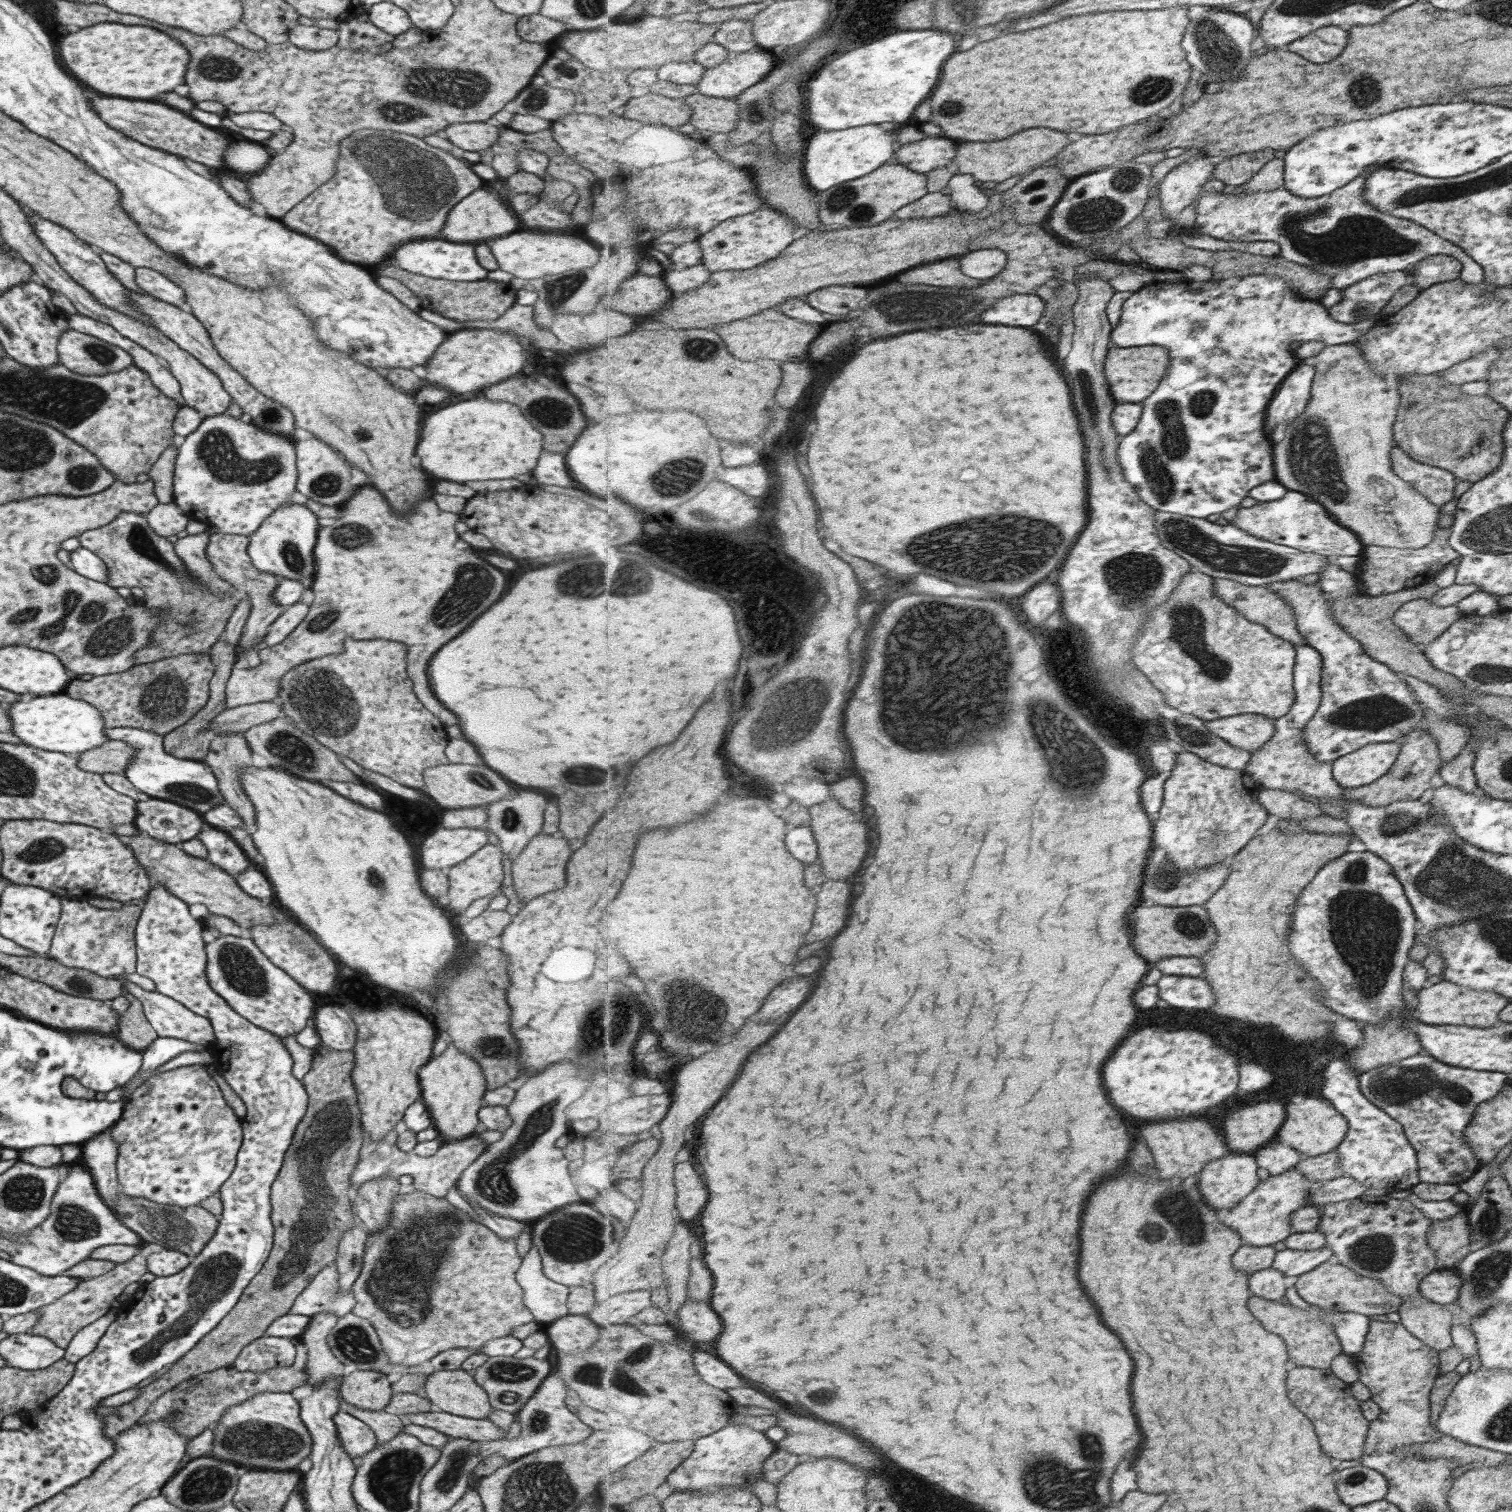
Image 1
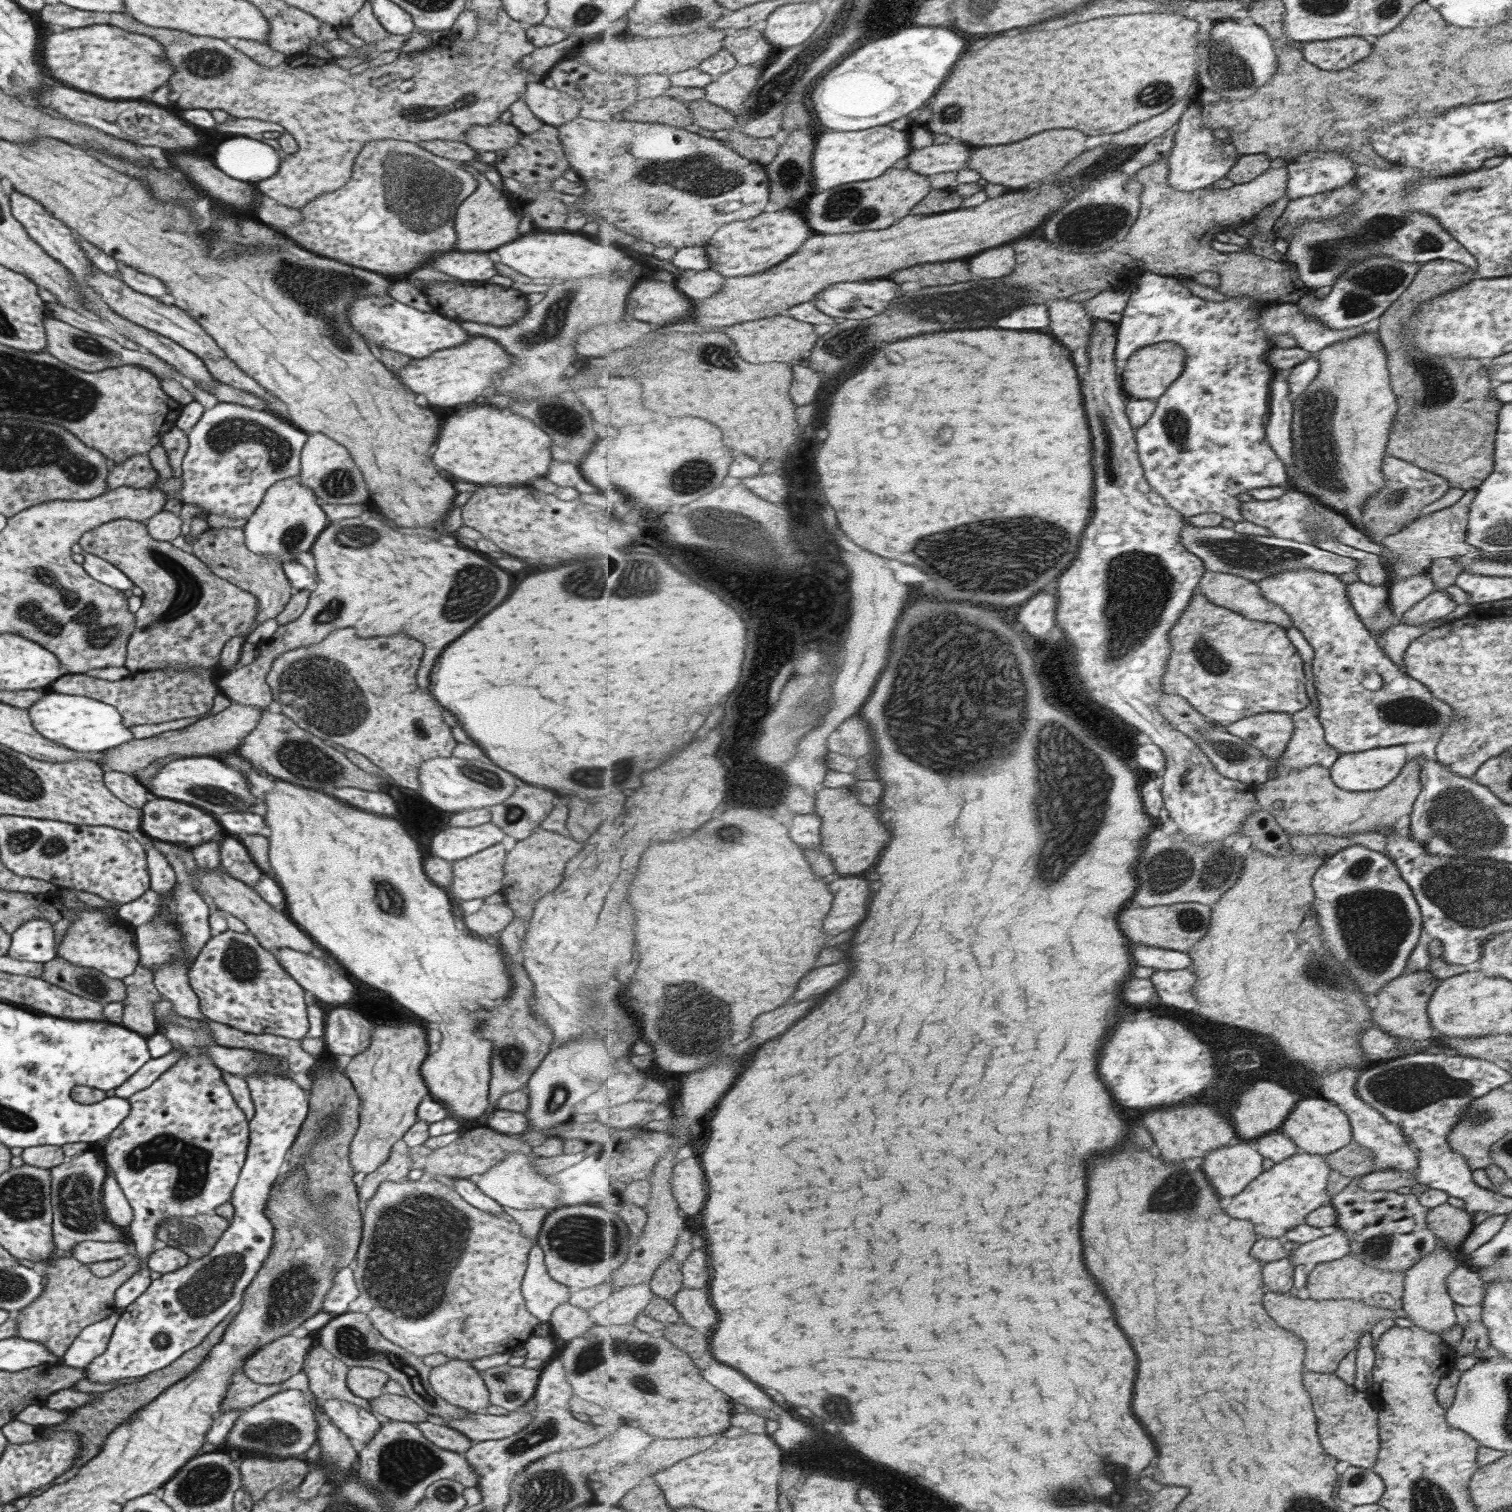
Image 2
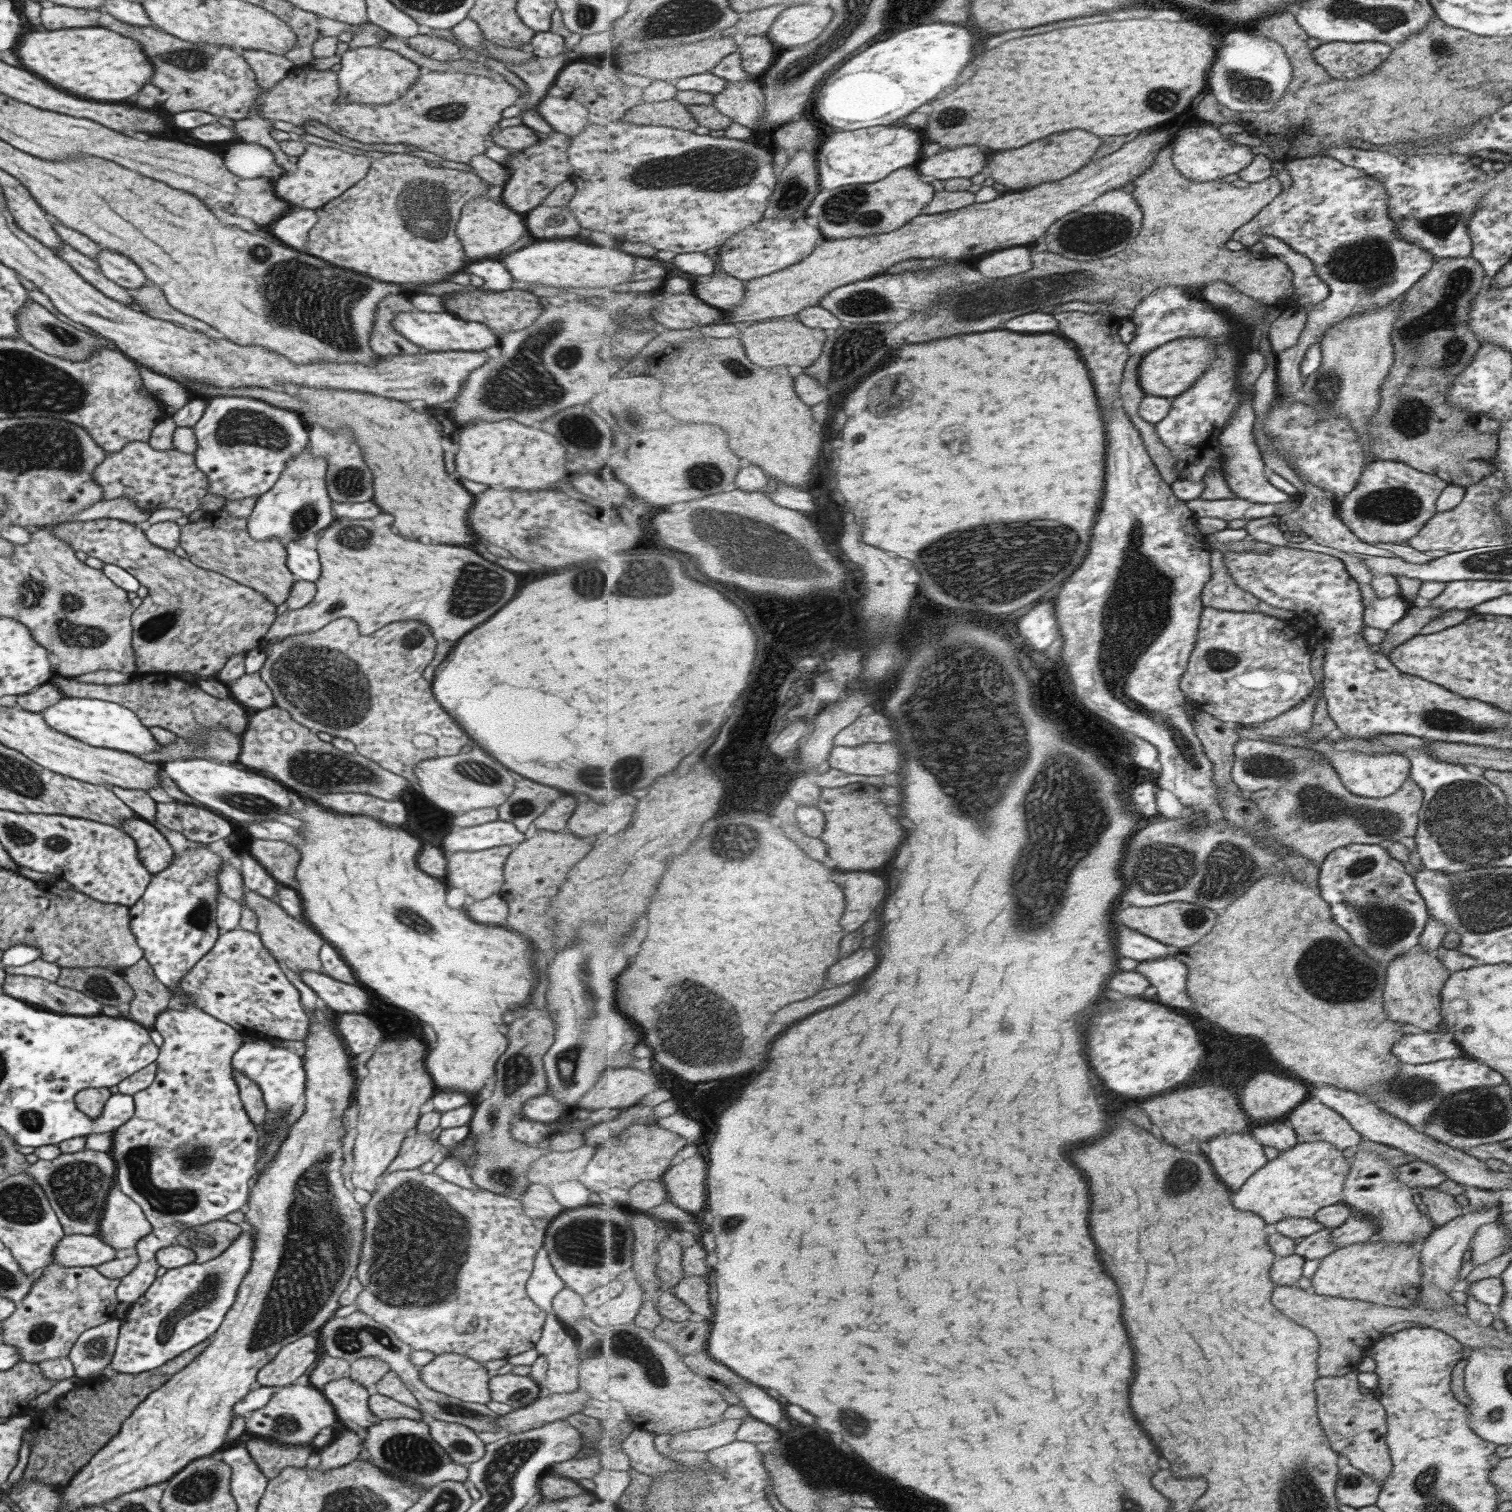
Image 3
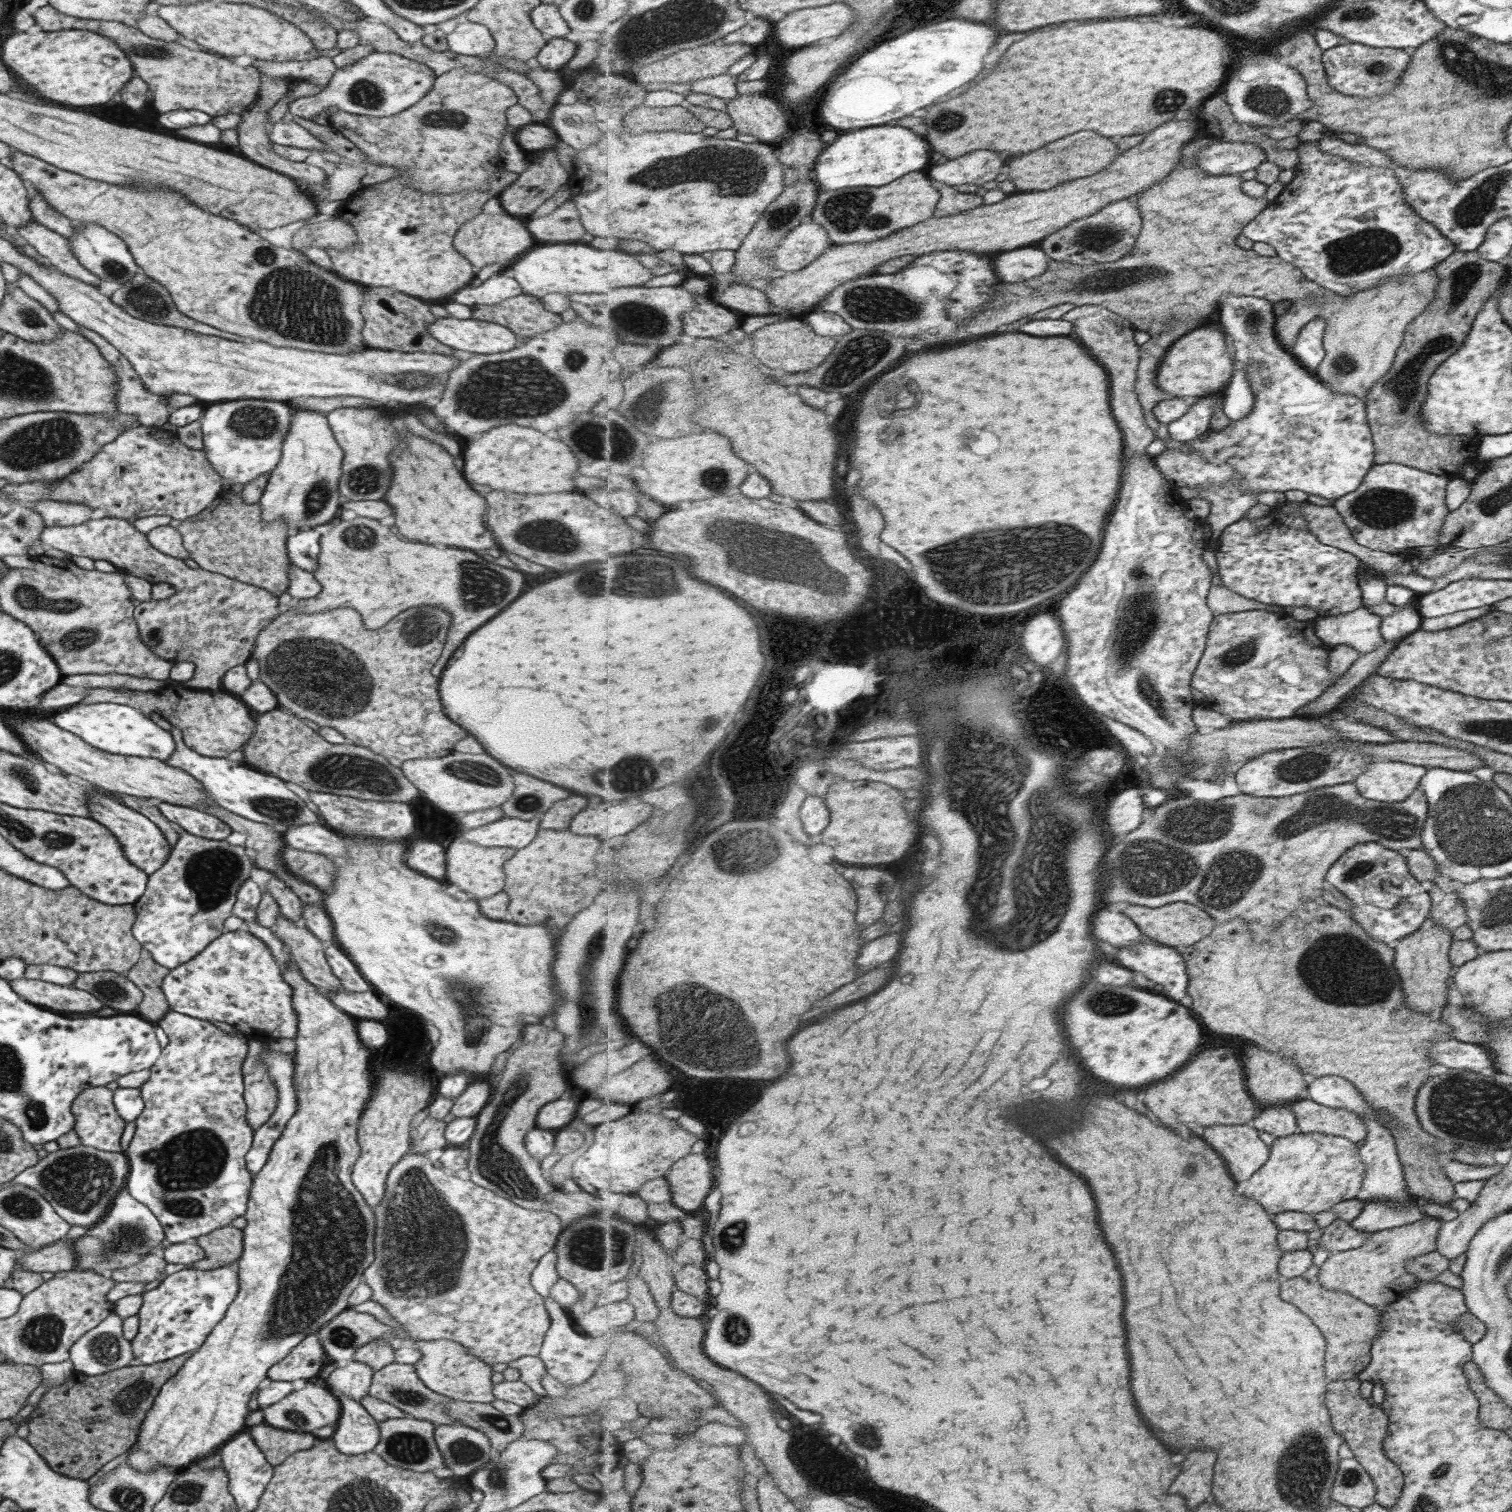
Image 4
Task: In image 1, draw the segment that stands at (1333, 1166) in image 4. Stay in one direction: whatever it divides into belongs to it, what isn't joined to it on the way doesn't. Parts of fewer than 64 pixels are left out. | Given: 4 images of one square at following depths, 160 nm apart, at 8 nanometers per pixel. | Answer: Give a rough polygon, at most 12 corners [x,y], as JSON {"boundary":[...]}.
{"boundary":[[1295,1167],[1269,1175],[1228,1210],[1224,1224],[1245,1245],[1264,1247],[1293,1231],[1309,1204]]}

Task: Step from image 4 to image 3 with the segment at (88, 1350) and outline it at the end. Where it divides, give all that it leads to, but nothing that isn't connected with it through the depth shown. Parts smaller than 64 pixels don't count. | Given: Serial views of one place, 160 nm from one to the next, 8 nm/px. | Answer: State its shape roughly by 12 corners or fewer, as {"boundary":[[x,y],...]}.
{"boundary":[[121,1323],[89,1328],[66,1356],[85,1380],[110,1364]]}

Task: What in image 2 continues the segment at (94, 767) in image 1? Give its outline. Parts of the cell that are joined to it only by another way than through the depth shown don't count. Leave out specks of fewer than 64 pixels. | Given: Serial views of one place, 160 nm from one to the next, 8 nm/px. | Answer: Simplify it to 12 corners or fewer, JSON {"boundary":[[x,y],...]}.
{"boundary":[[231,703],[157,738],[101,753],[136,776],[159,758],[235,752],[262,709]]}

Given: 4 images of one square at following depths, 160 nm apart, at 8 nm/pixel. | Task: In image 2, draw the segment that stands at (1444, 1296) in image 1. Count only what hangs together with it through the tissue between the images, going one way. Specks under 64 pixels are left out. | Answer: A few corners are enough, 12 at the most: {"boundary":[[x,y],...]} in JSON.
{"boundary":[[1458,1267],[1446,1278],[1454,1304],[1482,1304],[1480,1273]]}

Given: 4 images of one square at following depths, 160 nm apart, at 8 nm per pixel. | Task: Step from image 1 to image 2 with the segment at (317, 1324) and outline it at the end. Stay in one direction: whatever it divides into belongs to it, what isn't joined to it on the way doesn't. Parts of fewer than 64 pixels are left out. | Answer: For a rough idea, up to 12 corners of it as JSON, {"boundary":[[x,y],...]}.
{"boundary":[[319,1344],[305,1355],[302,1370],[317,1399],[360,1406],[381,1425],[391,1421],[372,1412],[346,1387],[345,1366]]}

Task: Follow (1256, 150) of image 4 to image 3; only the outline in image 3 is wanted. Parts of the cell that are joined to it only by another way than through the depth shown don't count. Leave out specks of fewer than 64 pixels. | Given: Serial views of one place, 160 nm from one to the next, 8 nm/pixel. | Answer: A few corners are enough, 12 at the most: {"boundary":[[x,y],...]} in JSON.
{"boundary":[[1204,121],[1179,130],[1175,166],[1200,183],[1231,179],[1256,157]]}

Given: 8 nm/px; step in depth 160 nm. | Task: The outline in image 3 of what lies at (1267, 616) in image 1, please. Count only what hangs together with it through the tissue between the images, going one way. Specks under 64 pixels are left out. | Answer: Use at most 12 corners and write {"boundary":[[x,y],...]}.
{"boundary":[[1212,552],[1212,579],[1204,606],[1233,612],[1262,612],[1284,621],[1290,610],[1272,607],[1241,588]]}

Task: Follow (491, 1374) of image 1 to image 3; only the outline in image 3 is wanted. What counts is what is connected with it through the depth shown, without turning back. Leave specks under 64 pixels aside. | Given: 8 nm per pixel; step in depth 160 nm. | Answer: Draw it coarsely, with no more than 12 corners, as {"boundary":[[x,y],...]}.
{"boundary":[[511,1372],[488,1380],[490,1400],[518,1409],[531,1404],[539,1386]]}

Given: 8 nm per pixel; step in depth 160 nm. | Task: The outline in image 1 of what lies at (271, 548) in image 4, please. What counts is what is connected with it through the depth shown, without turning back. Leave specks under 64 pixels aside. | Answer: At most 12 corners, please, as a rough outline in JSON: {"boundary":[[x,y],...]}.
{"boundary":[[208,535],[206,559],[251,604],[239,651],[257,646],[282,613],[274,574],[258,571],[248,537]]}

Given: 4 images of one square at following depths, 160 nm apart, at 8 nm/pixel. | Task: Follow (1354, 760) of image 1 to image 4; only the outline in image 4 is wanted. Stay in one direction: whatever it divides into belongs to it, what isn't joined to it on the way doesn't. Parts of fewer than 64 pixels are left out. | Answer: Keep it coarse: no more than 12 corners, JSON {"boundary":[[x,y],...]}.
{"boundary":[[1372,761],[1352,784],[1367,800],[1401,802],[1426,767]]}

